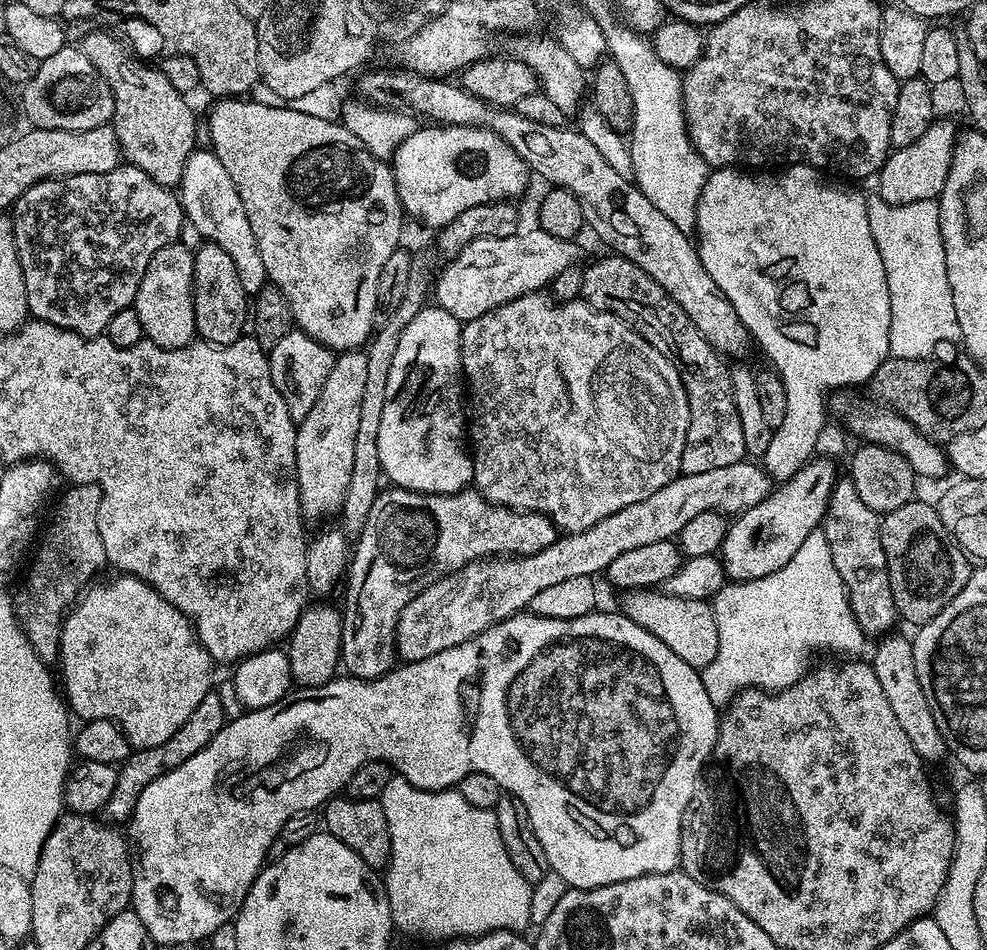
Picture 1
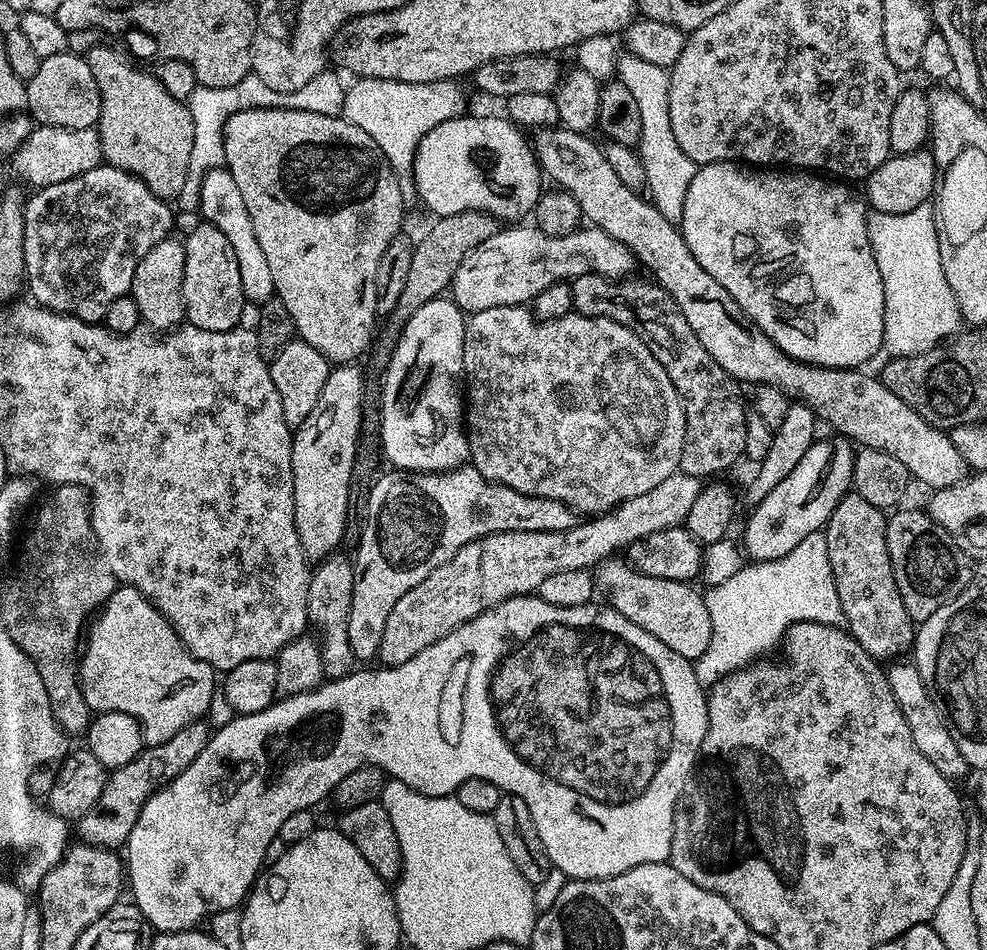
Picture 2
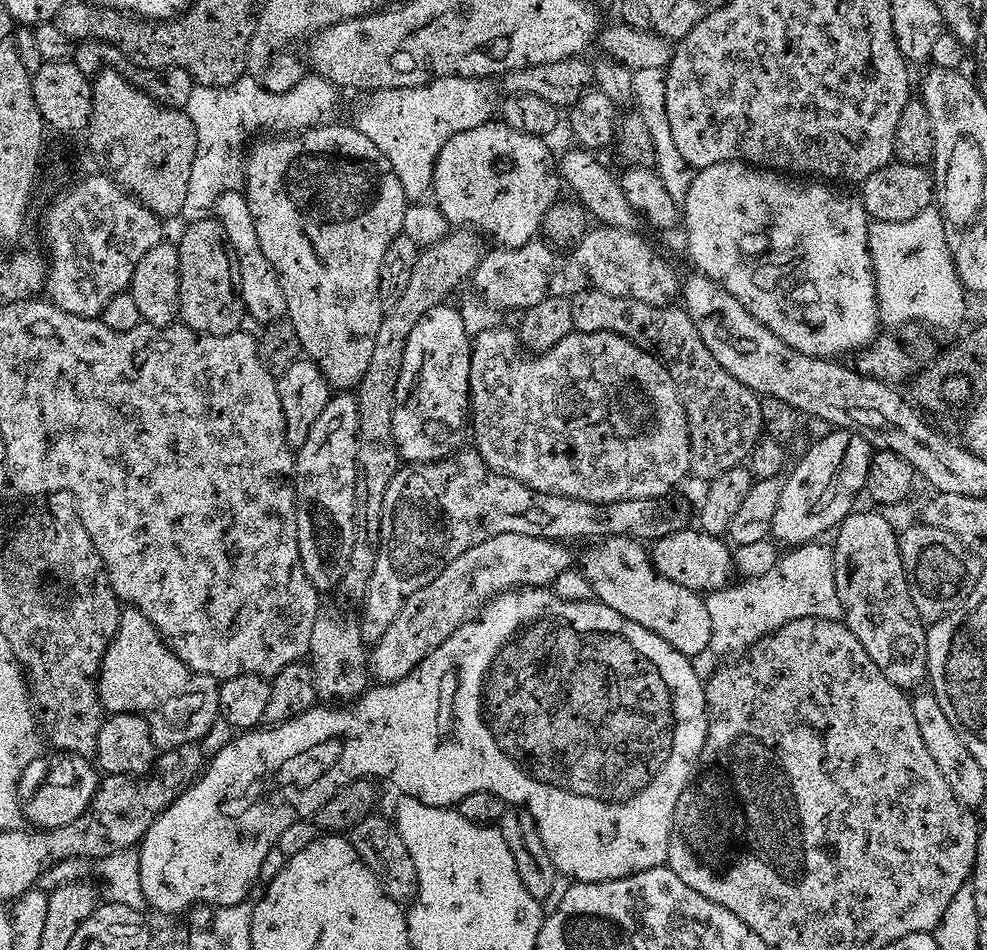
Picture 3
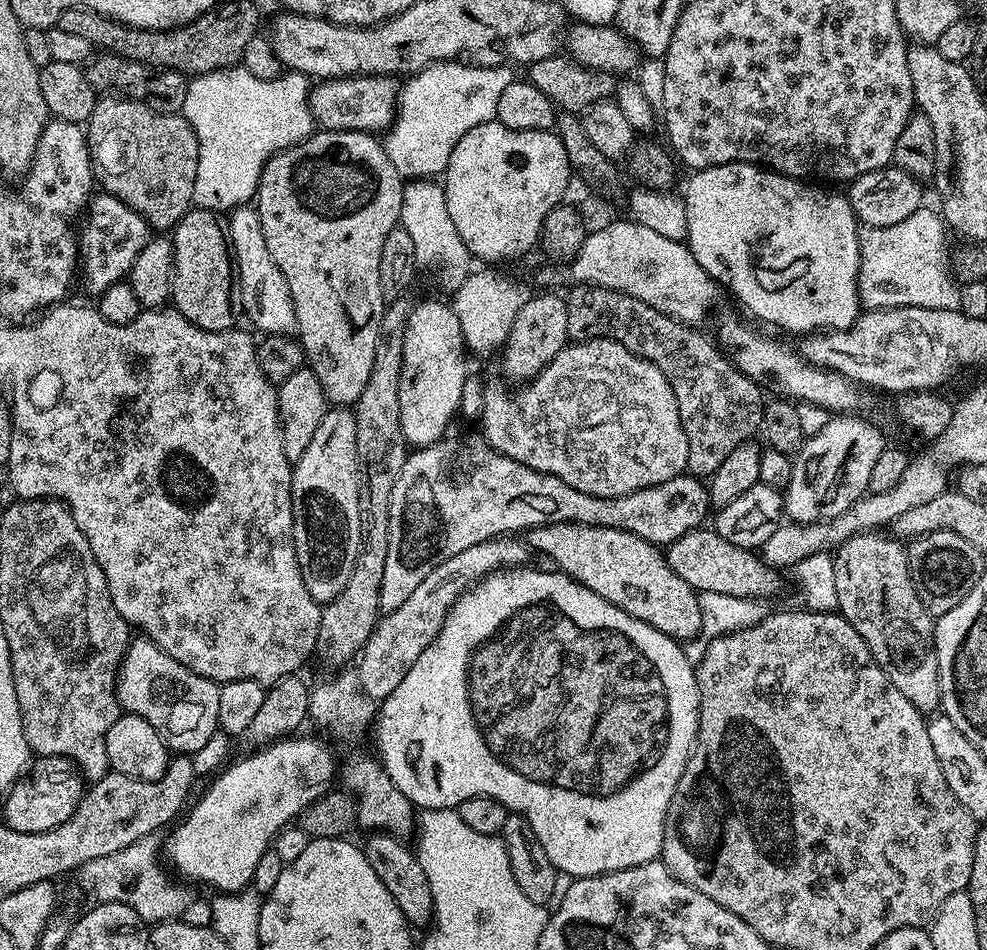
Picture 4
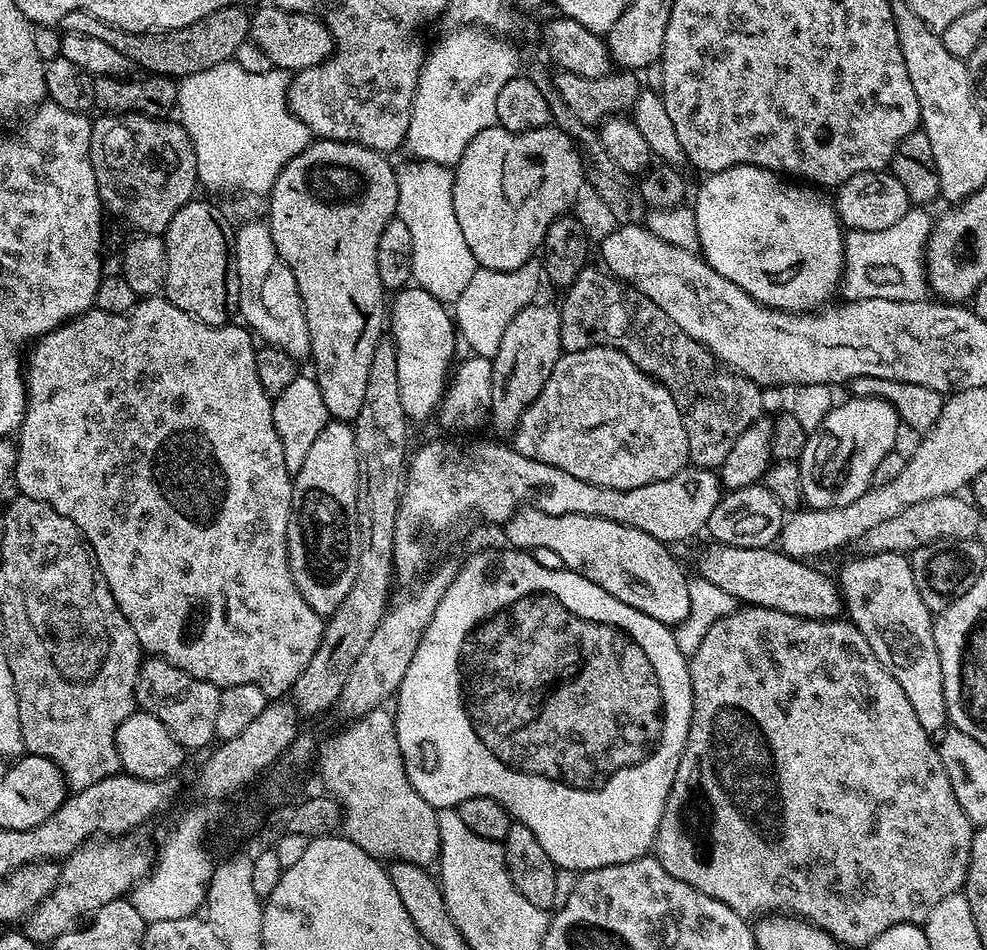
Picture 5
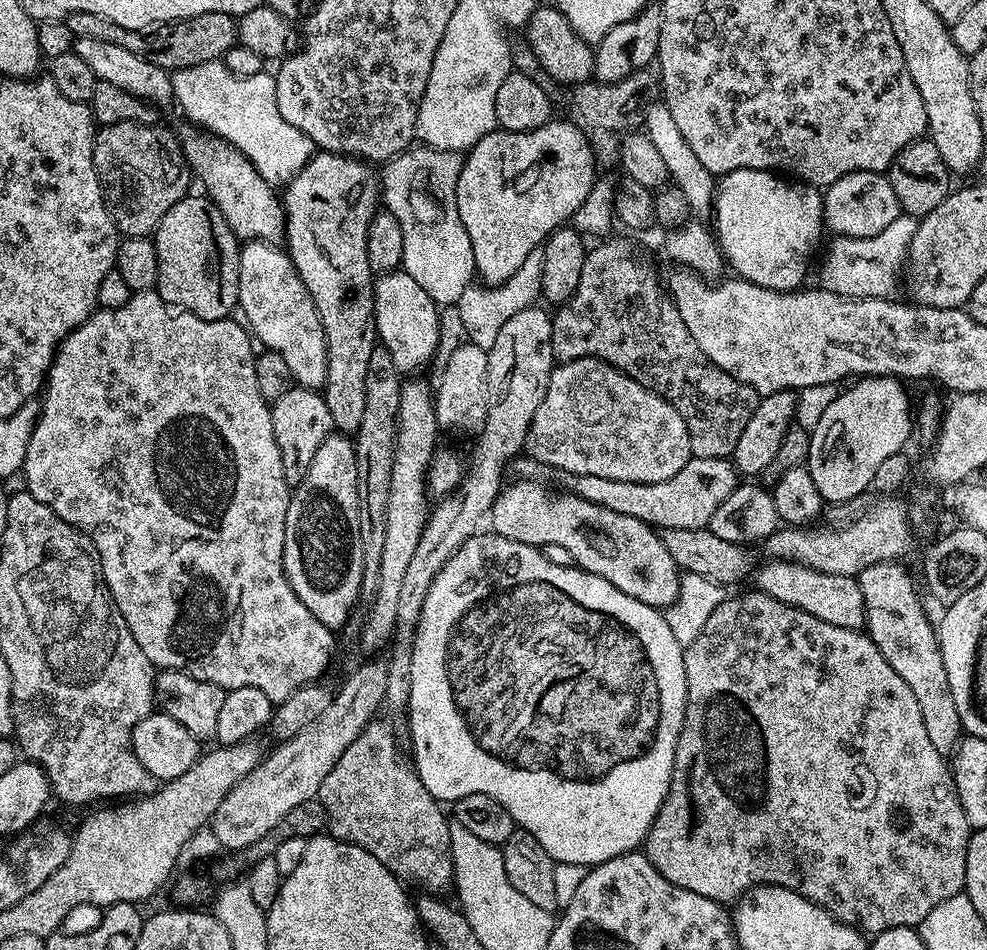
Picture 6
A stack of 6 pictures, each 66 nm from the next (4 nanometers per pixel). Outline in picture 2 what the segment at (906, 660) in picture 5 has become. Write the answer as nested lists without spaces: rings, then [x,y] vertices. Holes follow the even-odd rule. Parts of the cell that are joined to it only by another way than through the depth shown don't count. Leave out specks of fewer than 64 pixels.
[[[854,490],[842,498],[822,531],[826,550],[830,554],[830,570],[842,602],[844,624],[852,637],[877,662],[892,662],[913,647],[916,628],[906,614],[898,582],[894,580],[894,566],[890,564],[890,550],[886,548],[888,522],[881,509],[870,506]]]

